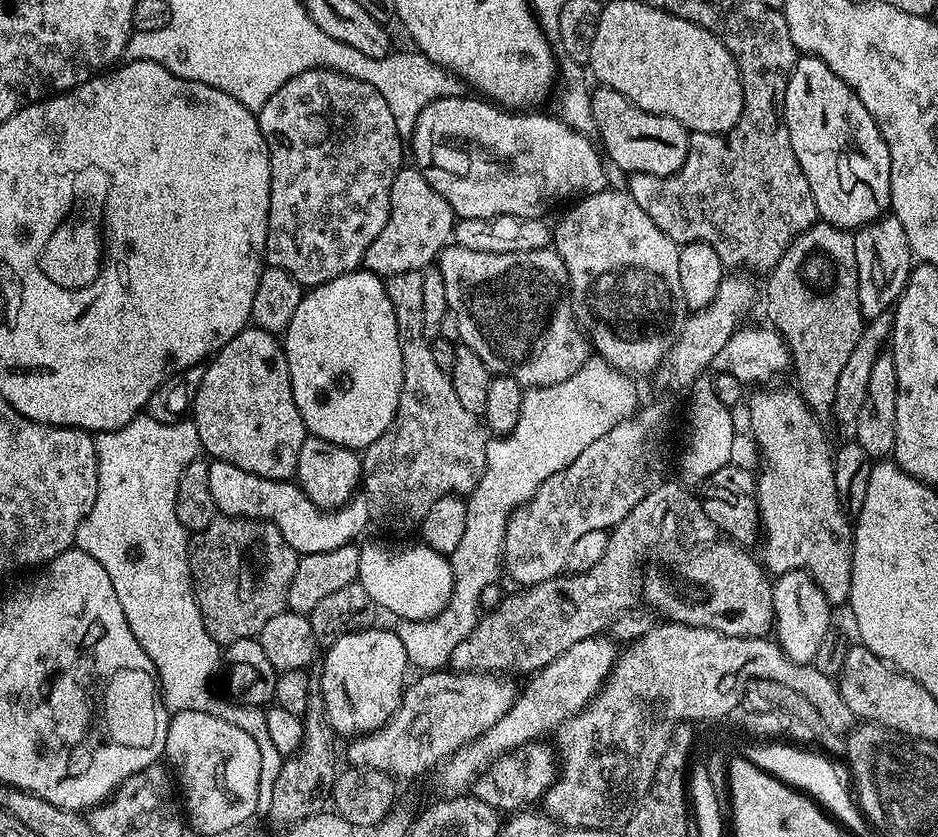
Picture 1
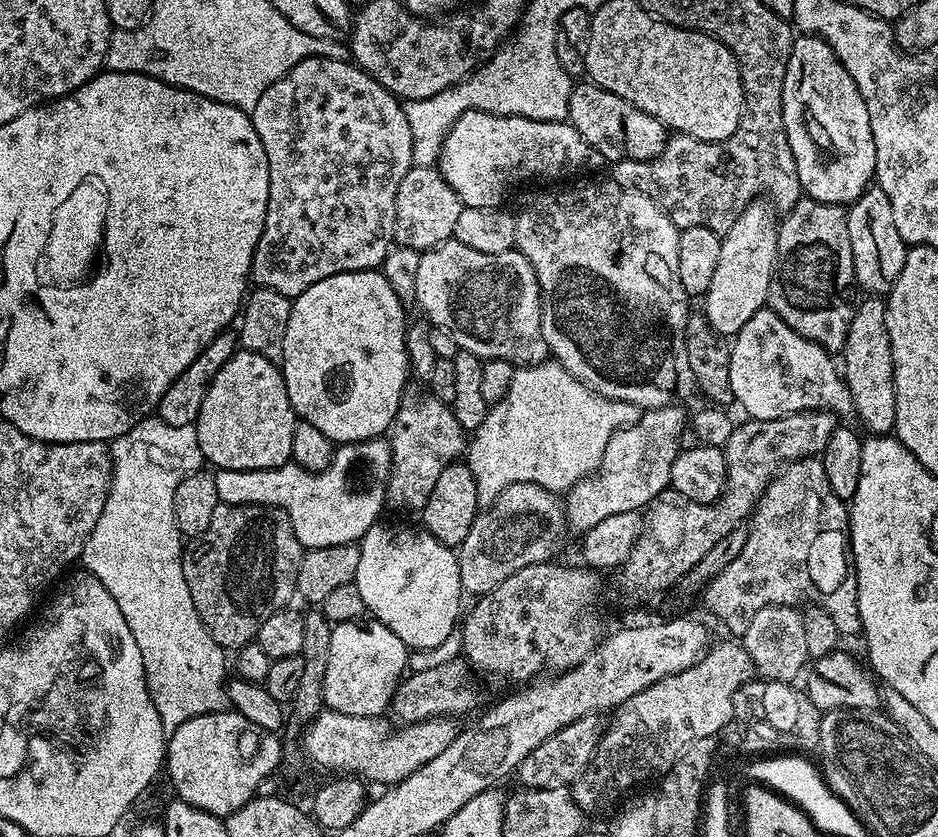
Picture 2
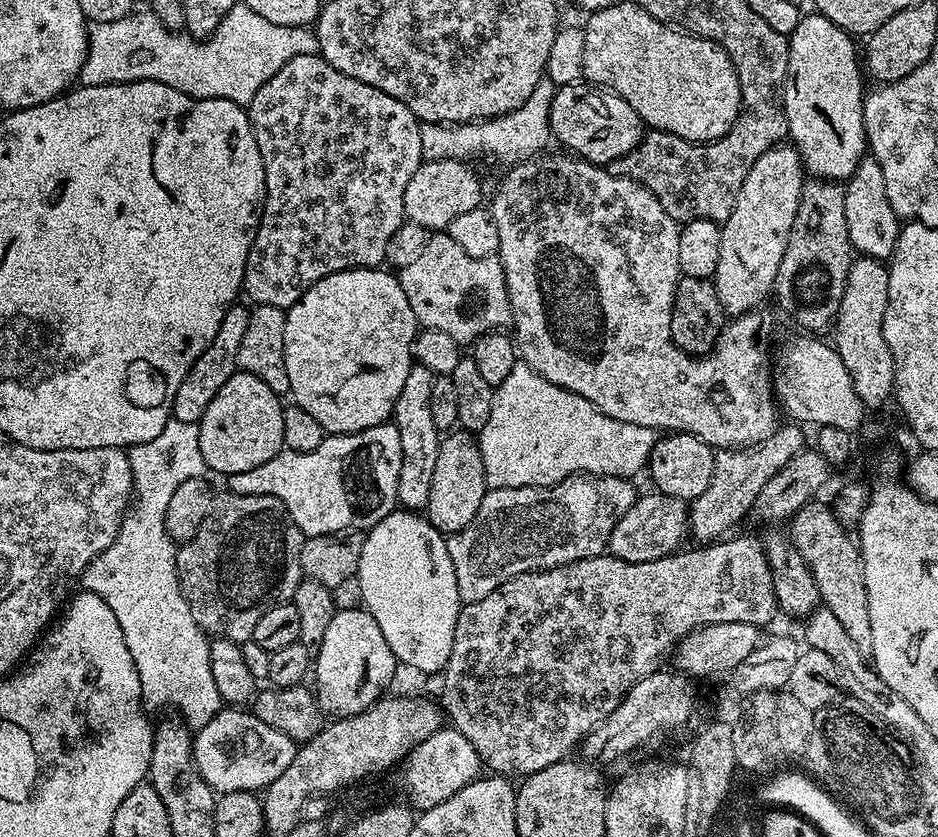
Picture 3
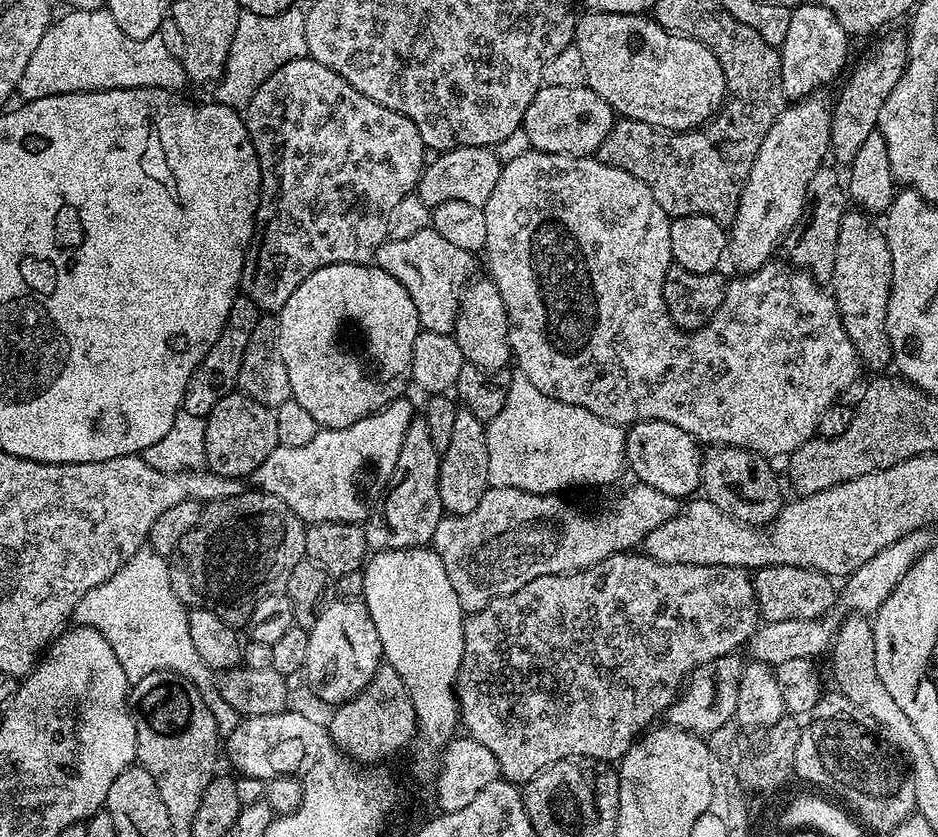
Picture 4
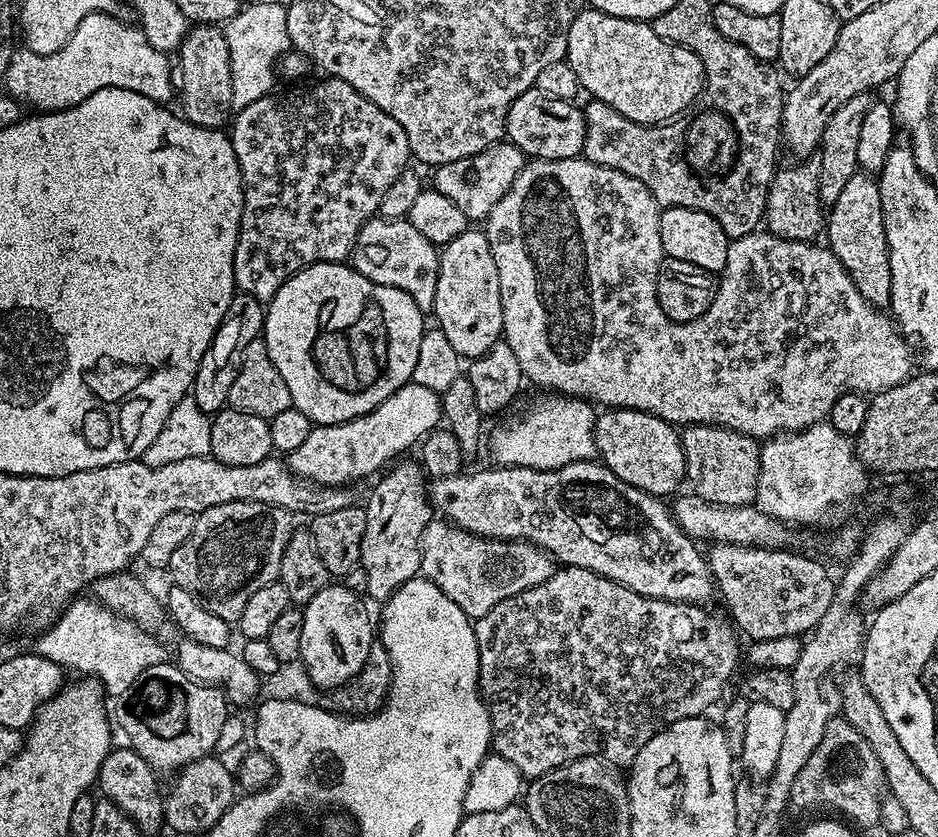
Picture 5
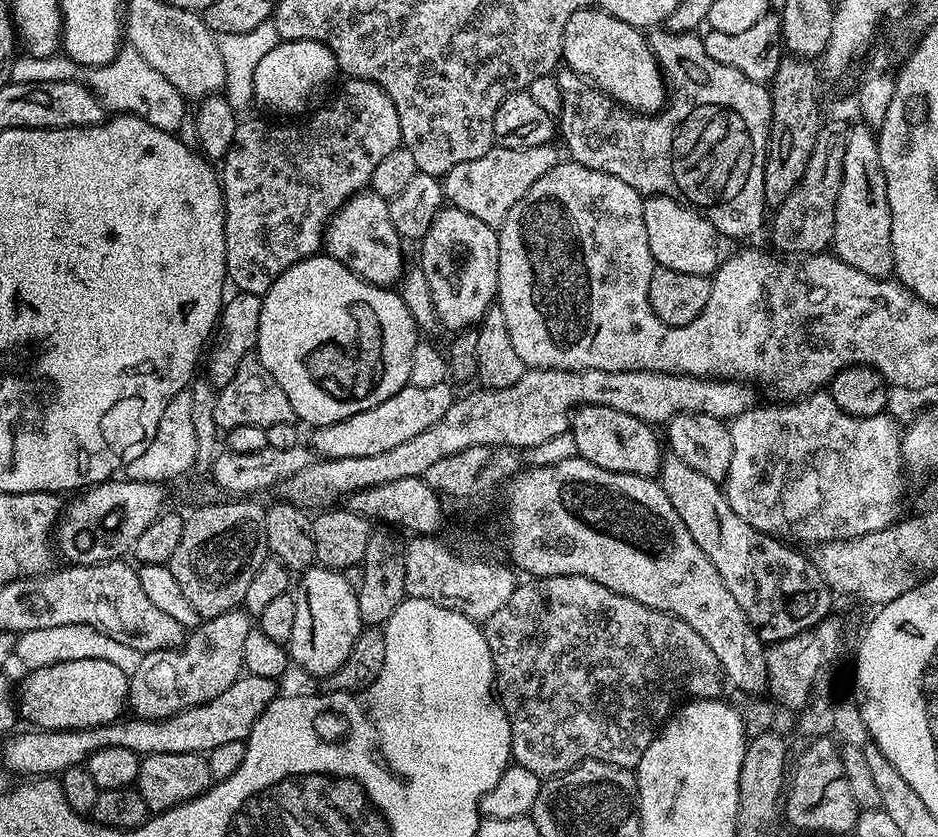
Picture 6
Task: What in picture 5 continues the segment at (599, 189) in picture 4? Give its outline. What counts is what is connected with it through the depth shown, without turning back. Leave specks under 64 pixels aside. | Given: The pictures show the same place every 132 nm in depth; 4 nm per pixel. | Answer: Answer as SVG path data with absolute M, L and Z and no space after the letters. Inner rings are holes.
M532 158L525 163L524 169L518 174L518 178L514 178L514 186L510 186L510 190L506 190L502 202L498 202L498 206L494 206L494 210L490 210L488 219L482 228L483 232L488 235L490 254L494 254L494 266L498 266L498 282L502 286L502 322L504 323L502 340L503 343L510 346L510 350L514 350L514 354L518 358L518 366L522 366L522 370L524 371L525 381L532 383L533 380L538 387L553 388L553 390L556 391L553 393L563 394L568 398L587 398L593 405L599 406L604 410L609 408L633 408L639 412L648 412L651 416L662 418L666 423L673 426L713 424L719 428L729 428L735 432L746 434L747 436L771 438L785 432L800 432L803 428L808 428L812 424L827 421L834 402L838 402L838 398L842 398L842 394L846 394L847 392L858 392L861 394L885 392L890 386L898 386L903 380L913 375L912 356L914 360L914 352L910 347L909 341L900 335L893 317L889 315L887 311L872 307L872 305L866 302L866 298L862 298L862 294L858 294L858 286L854 286L850 274L842 266L842 262L838 262L838 258L832 253L831 248L827 246L821 246L821 248L819 248L819 243L806 240L787 240L781 236L775 236L773 232L767 230L757 230L746 234L742 238L731 241L728 250L726 277L728 276L728 288L732 291L732 316L720 317L715 316L715 314L709 314L707 316L699 316L696 320L691 320L685 324L679 324L670 318L666 318L666 314L658 302L658 294L656 293L658 266L661 260L665 259L665 254L662 250L662 234L658 234L658 222L660 221L661 211L660 205L656 203L655 198L650 194L650 190L646 190L646 186L642 186L642 182L638 178L630 178L630 174L622 174L622 170L598 166L594 162L583 158L574 160L537 160Z

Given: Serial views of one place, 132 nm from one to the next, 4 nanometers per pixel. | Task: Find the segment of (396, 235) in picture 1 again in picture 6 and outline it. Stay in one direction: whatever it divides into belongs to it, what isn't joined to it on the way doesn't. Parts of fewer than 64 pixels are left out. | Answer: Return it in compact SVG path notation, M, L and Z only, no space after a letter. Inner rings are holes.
M552 144L530 146L529 148L501 148L494 146L482 158L474 158L470 162L458 162L442 178L444 199L458 210L466 210L466 214L474 214L474 218L486 222L490 227L499 229L504 223L506 214L517 202L558 163L555 147Z

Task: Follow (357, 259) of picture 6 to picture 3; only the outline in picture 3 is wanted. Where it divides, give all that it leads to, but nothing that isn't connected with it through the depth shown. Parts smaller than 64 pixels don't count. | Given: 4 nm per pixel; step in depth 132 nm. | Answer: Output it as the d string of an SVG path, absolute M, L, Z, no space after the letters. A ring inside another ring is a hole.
M446 234L429 235L422 254L410 266L399 269L398 279L417 325L450 334L461 346L471 345L480 336L503 329L511 321L506 274L499 255L470 258Z

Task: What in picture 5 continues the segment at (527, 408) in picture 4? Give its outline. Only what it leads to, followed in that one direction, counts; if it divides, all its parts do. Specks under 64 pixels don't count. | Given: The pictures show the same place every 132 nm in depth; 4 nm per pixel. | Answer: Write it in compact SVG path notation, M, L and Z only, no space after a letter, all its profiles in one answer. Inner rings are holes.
M584 398L540 400L521 420L512 420L492 432L492 456L506 468L554 470L574 462L596 460L597 409Z

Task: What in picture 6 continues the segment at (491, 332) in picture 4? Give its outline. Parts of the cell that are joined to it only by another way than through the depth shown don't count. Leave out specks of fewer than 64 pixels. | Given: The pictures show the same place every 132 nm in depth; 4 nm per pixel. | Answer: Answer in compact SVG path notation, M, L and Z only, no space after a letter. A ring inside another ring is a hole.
M451 206L441 208L418 244L418 270L426 278L426 286L430 286L432 308L441 325L444 323L451 330L479 325L486 310L493 307L498 290L499 245L497 229L474 218L474 214Z

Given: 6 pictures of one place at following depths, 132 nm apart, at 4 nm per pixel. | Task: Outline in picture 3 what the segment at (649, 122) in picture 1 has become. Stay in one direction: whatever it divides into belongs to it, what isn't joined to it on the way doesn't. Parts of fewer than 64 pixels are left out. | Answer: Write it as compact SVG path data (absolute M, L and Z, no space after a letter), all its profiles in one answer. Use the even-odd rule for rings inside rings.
M591 82L557 87L550 106L550 126L555 143L565 144L569 153L601 166L630 154L646 135L645 122L630 102Z

